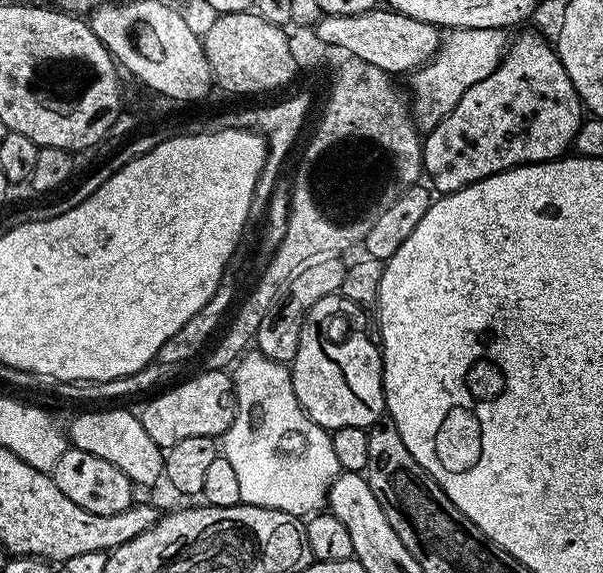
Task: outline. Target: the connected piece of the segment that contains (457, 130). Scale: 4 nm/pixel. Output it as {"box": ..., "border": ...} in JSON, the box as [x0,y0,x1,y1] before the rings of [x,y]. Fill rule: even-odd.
{"box":[422,33,584,194],"border":[[[522,33],[518,38],[509,42],[506,54],[502,57],[502,64],[496,67],[496,71],[492,71],[492,75],[488,75],[488,79],[480,79],[480,83],[476,83],[472,87],[468,87],[468,91],[464,91],[464,95],[460,99],[460,103],[456,103],[456,107],[452,107],[452,111],[448,116],[435,125],[433,129],[425,134],[422,142],[422,167],[425,176],[430,176],[429,184],[433,186],[439,194],[455,193],[464,187],[474,185],[477,181],[488,179],[492,175],[502,173],[506,169],[515,169],[517,165],[539,165],[541,161],[556,161],[563,156],[562,153],[568,150],[574,144],[574,137],[578,134],[584,120],[584,106],[574,90],[572,79],[568,79],[568,75],[564,71],[562,61],[558,58],[558,50],[553,44],[550,45],[538,33]]]}

